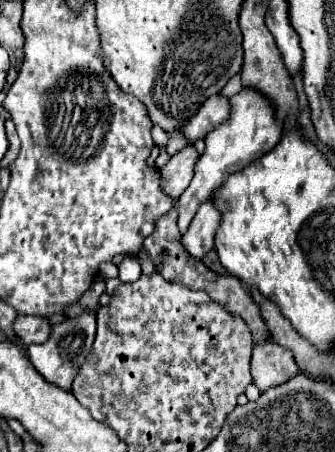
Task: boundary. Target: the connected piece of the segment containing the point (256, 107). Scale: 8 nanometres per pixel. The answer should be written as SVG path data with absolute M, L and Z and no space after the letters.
M242 89L234 97L230 97L228 119L206 135L206 151L194 167L194 179L176 201L180 213L178 217L180 233L188 229L192 217L196 215L196 209L212 197L214 189L218 189L228 179L228 175L248 165L248 161L254 161L256 157L268 153L280 141L282 131L284 129L276 125L276 117L272 117L272 109L268 109L268 101L264 101L260 93L254 93L254 89Z

